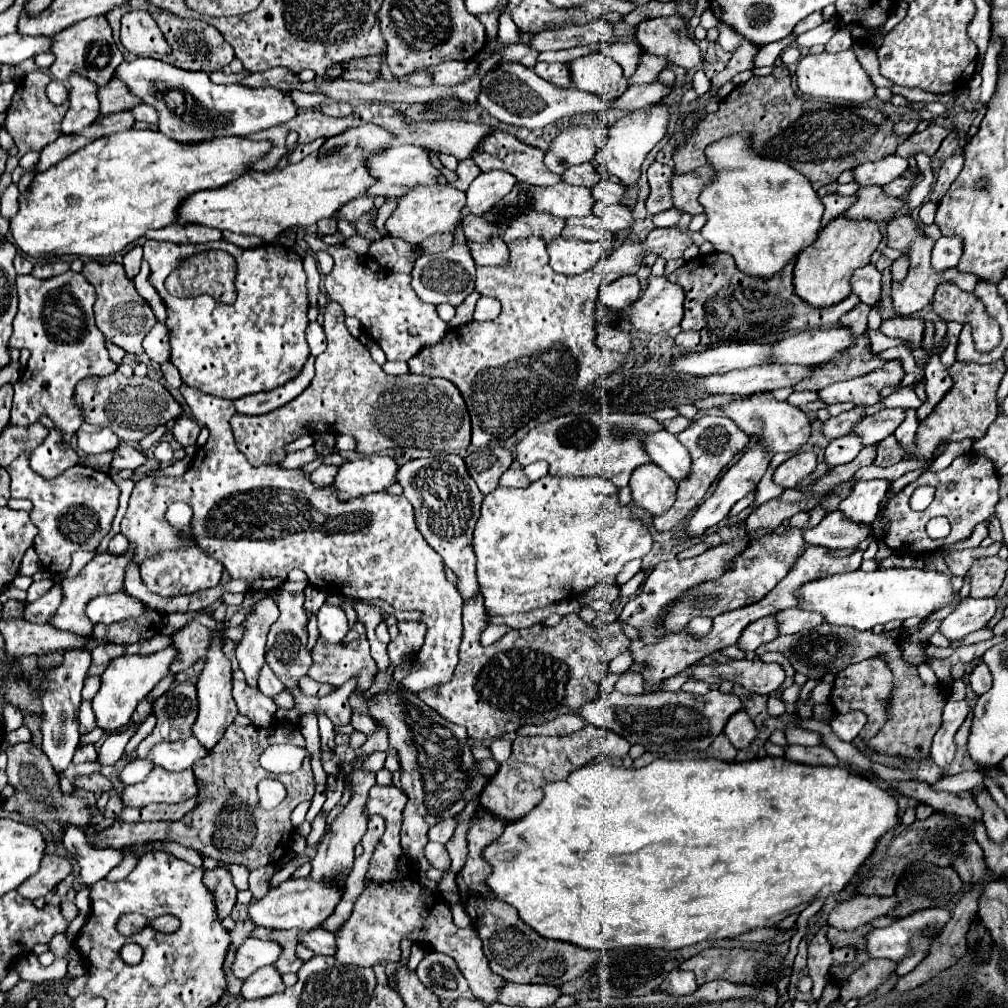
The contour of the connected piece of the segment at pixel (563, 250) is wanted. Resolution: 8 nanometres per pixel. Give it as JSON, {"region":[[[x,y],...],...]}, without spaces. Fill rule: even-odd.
{"region":[[[561,236],[547,246],[547,252],[551,268],[565,276],[583,274],[605,256],[605,248],[599,242],[565,240]]]}

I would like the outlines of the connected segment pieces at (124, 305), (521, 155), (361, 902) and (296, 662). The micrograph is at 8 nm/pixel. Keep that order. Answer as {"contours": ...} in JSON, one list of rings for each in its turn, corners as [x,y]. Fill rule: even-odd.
{"contours":[[[[96,260],[87,262],[81,270],[81,274],[95,286],[97,292],[97,302],[95,302],[95,320],[97,328],[105,334],[109,342],[121,347],[128,353],[136,355],[144,352],[143,338],[149,334],[149,330],[157,324],[157,318],[151,310],[151,306],[137,294],[133,280],[127,278],[123,264],[111,262],[111,264],[101,264]]],[[[495,132],[495,134],[491,134],[491,138],[485,138],[485,142],[481,146],[483,146],[483,150],[479,150],[479,154],[475,154],[473,160],[483,172],[505,170],[505,172],[513,174],[519,182],[525,182],[529,186],[553,186],[553,184],[563,182],[561,174],[549,174],[547,166],[543,164],[545,152],[541,148],[529,146],[509,132]]],[[[373,786],[369,790],[369,800],[365,802],[365,814],[383,816],[387,830],[369,862],[369,874],[363,894],[357,898],[349,920],[339,928],[339,932],[333,932],[339,948],[335,958],[339,962],[355,964],[355,966],[397,962],[401,958],[399,942],[405,936],[411,936],[415,942],[425,942],[431,950],[455,958],[459,970],[469,982],[473,996],[485,1000],[487,1004],[493,1004],[499,998],[501,988],[505,986],[505,978],[489,970],[489,962],[483,954],[481,938],[477,936],[477,932],[471,926],[457,928],[451,918],[451,908],[443,900],[443,896],[439,892],[425,892],[425,888],[419,884],[417,870],[411,868],[411,862],[407,860],[407,856],[399,846],[399,832],[401,832],[405,804],[407,804],[407,796],[395,786],[389,788]]],[[[281,592],[279,600],[277,600],[277,606],[281,610],[281,616],[279,620],[271,626],[269,634],[267,634],[267,650],[265,650],[265,662],[269,664],[269,668],[273,670],[273,674],[285,684],[285,690],[291,692],[299,686],[299,680],[303,676],[307,676],[311,664],[313,664],[313,658],[311,658],[311,652],[307,650],[307,612],[303,608],[303,602],[305,602],[305,596],[303,592],[297,592],[297,594],[291,594],[291,592]]]]}

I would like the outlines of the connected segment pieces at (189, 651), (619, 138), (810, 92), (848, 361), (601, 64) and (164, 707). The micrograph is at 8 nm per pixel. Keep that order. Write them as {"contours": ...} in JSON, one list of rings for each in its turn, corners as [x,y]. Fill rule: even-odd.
{"contours":[[[[193,618],[173,634],[173,644],[179,650],[177,662],[173,662],[173,674],[177,674],[197,660],[205,660],[205,650],[209,646],[209,628]]],[[[663,98],[657,104],[649,104],[641,110],[629,112],[627,116],[615,120],[615,124],[609,126],[609,136],[607,136],[605,146],[601,148],[601,154],[603,154],[603,160],[609,168],[609,172],[613,176],[617,176],[621,180],[621,184],[625,184],[629,188],[627,200],[623,202],[627,208],[631,208],[637,202],[637,194],[639,194],[637,180],[641,174],[641,164],[647,158],[647,154],[653,150],[653,146],[657,146],[665,138],[667,126],[669,126],[669,116],[671,116],[671,110]]],[[[845,50],[839,54],[817,54],[817,56],[803,56],[797,64],[797,86],[803,94],[817,98],[817,100],[827,100],[833,104],[865,104],[875,96],[875,84],[869,78],[869,74],[861,68],[859,60],[855,58],[853,50]]],[[[857,336],[857,342],[845,350],[845,354],[837,354],[833,362],[823,364],[817,374],[811,378],[801,380],[795,390],[821,390],[825,386],[831,386],[835,382],[851,380],[857,376],[867,374],[869,370],[881,368],[885,362],[879,360],[871,350],[869,350],[869,338],[867,336]]],[[[603,52],[575,58],[569,62],[569,68],[571,80],[579,90],[593,92],[605,98],[605,102],[611,102],[627,88],[623,68]]],[[[181,682],[177,686],[173,686],[169,692],[165,692],[159,700],[153,702],[153,716],[157,718],[155,730],[137,746],[137,758],[145,758],[153,746],[161,744],[161,742],[171,742],[171,740],[185,740],[191,736],[191,726],[197,718],[197,690],[195,684],[191,682]]]]}

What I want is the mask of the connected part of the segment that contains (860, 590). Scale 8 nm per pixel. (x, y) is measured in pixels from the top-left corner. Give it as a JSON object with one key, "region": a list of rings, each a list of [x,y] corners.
{"region":[[[891,568],[875,572],[845,572],[829,578],[813,580],[799,592],[799,608],[815,610],[825,616],[829,624],[851,626],[855,630],[871,630],[877,624],[891,620],[907,620],[913,616],[925,618],[945,606],[951,606],[959,592],[953,590],[951,578],[937,570],[921,568]]]}

